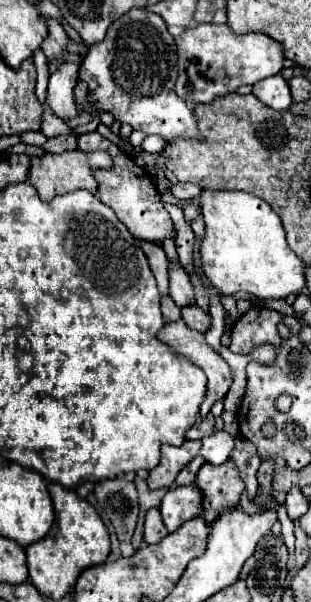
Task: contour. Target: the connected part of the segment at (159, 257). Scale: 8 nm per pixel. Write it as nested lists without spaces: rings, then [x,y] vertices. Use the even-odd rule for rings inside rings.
[[[142,241],[140,243],[142,251],[146,253],[148,261],[150,261],[150,267],[152,267],[152,273],[156,277],[156,283],[158,283],[158,291],[160,295],[168,295],[168,259],[166,259],[166,253],[162,251],[160,245],[156,243],[148,243],[148,241]]]

